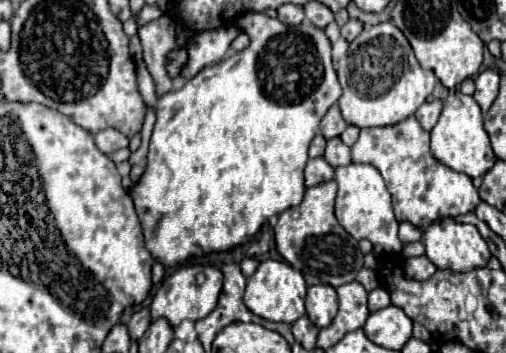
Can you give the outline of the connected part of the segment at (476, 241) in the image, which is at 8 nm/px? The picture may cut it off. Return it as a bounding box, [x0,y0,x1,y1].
[422,218,490,272]

